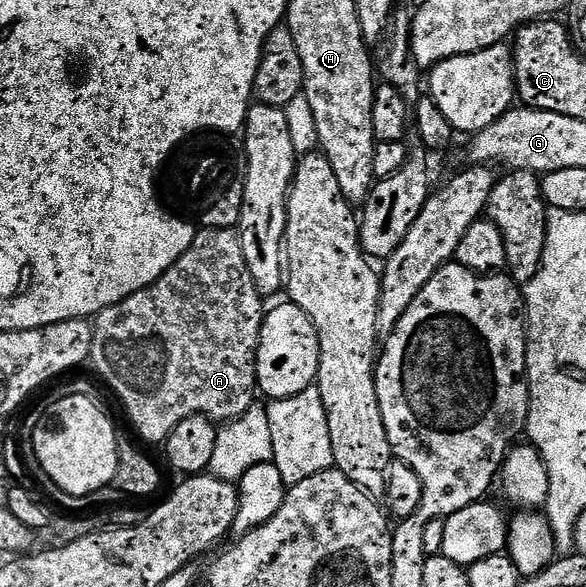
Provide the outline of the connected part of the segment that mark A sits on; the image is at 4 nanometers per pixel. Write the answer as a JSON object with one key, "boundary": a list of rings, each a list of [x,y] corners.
{"boundary":[[[203,229],[196,234],[193,245],[189,245],[189,249],[173,264],[161,278],[158,279],[153,285],[149,285],[145,289],[141,289],[137,293],[133,293],[129,297],[125,297],[117,305],[112,307],[107,307],[104,311],[99,312],[98,315],[94,316],[93,319],[93,341],[91,342],[91,357],[89,360],[90,366],[95,366],[95,371],[108,383],[109,386],[115,390],[115,395],[117,398],[123,402],[123,407],[127,410],[127,415],[131,418],[131,423],[135,426],[135,431],[143,439],[148,439],[151,443],[162,444],[170,435],[173,433],[173,429],[177,429],[177,425],[181,425],[181,421],[185,421],[189,417],[194,415],[205,415],[208,419],[212,421],[230,421],[237,418],[239,415],[244,415],[244,413],[249,410],[253,404],[256,402],[255,395],[257,396],[257,384],[255,381],[255,362],[257,361],[257,349],[259,348],[259,338],[261,337],[261,325],[263,324],[263,316],[265,314],[265,303],[264,296],[259,294],[259,291],[255,288],[255,282],[253,277],[249,273],[249,265],[245,261],[245,253],[243,252],[243,242],[239,239],[239,231],[235,229],[217,229],[216,231],[210,229]]]}

